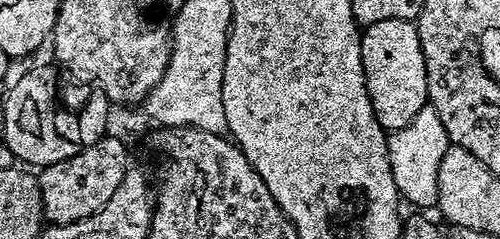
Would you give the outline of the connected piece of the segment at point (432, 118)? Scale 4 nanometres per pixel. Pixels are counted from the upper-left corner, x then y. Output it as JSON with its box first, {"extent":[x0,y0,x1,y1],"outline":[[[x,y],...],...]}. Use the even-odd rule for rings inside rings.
{"extent":[386,104,451,202],"outline":[[[429,104],[425,105],[416,115],[416,119],[412,119],[412,123],[389,134],[386,146],[390,156],[392,179],[398,188],[399,198],[403,202],[437,202],[440,159],[444,159],[451,144],[448,131],[444,131],[444,123],[440,123],[440,115],[436,110]]]}

